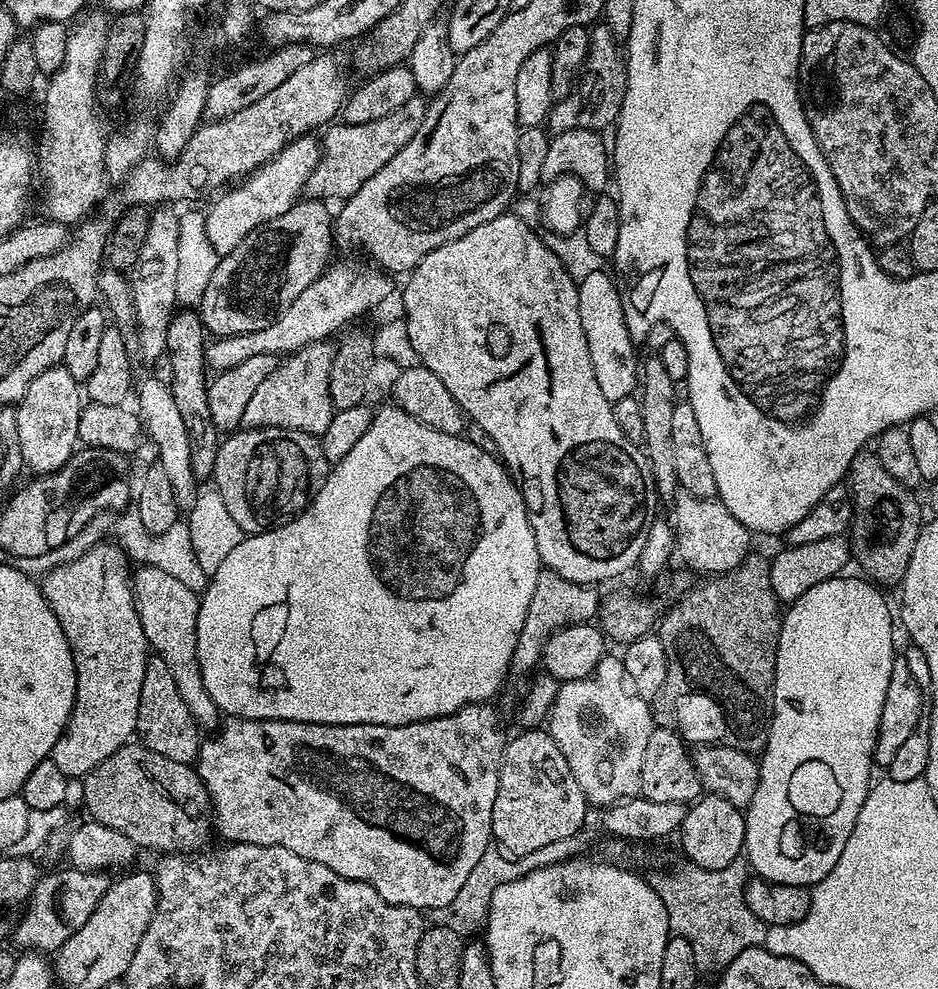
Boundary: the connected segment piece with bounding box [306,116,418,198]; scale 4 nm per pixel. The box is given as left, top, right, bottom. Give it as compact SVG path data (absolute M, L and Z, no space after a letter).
M384 116L382 122L375 120L365 124L333 123L327 129L329 132L325 134L324 140L322 136L322 147L326 150L326 158L320 158L316 163L318 172L309 173L306 183L307 191L312 191L309 193L316 198L352 197L367 180L370 180L370 174L374 174L374 170L378 170L378 166L386 166L396 157L398 150L402 150L402 146L406 146L406 142L410 142L417 127L415 119L406 122L406 118L387 120Z

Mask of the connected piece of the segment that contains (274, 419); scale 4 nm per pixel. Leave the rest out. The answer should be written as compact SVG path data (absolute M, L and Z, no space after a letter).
M292 360L289 364L281 363L266 377L262 386L254 390L254 398L246 402L242 420L252 428L289 428L318 438L326 426L330 426L330 415L324 412L324 404L326 408L328 403L328 372L316 372L308 360Z

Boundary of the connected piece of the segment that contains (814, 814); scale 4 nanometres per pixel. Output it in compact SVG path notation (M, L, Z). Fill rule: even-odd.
M837 574L831 580L820 580L816 584L808 584L807 587L799 593L800 596L785 611L782 616L780 626L780 641L778 642L778 654L776 655L776 681L774 682L774 690L772 691L772 699L774 701L774 715L772 717L772 725L768 731L768 740L764 743L762 751L758 756L760 765L760 777L758 778L758 786L754 790L754 798L750 798L748 807L744 812L744 846L743 851L747 854L748 860L752 863L752 868L757 877L762 880L768 880L771 884L791 884L793 886L808 886L813 883L814 877L817 875L816 868L819 870L827 870L833 868L838 858L842 854L842 850L846 846L846 842L850 838L850 830L854 830L854 822L858 822L858 814L862 810L862 806L868 797L868 790L873 783L872 768L874 769L874 757L876 755L876 735L880 733L880 719L882 718L882 706L886 702L886 690L890 684L890 674L892 673L892 661L898 655L898 649L892 645L892 612L888 609L888 604L884 601L884 596L872 584L867 584L864 580L851 580L848 574Z

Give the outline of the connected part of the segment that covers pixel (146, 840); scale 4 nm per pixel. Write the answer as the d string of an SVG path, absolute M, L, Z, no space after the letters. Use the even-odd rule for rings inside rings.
M139 742L121 745L110 758L106 758L105 762L87 773L82 784L84 802L91 814L89 817L95 823L108 825L126 834L132 843L141 849L152 847L166 854L188 854L191 853L190 850L200 847L203 838L208 834L211 795L197 769L193 765L156 754Z

